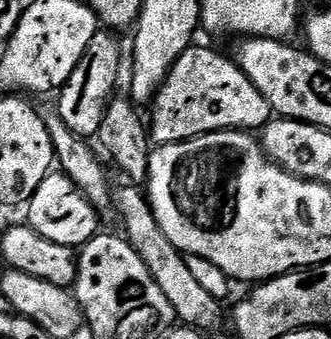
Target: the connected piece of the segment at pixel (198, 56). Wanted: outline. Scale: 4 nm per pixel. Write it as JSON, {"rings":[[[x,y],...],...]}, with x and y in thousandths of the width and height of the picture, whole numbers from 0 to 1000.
{"rings":[[[568,142],[532,177],[456,301],[456,413],[471,428],[511,428],[662,381],[795,383],[825,342],[825,327],[779,257],[755,245],[710,177],[686,180],[671,159],[640,145],[592,142]]]}

